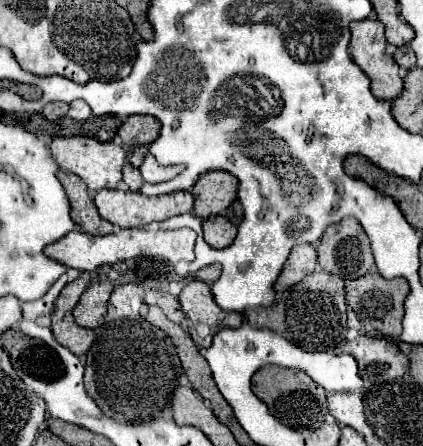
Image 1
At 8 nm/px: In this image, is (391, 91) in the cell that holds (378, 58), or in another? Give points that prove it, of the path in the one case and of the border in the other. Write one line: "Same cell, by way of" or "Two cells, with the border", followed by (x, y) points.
Same cell, by way of (383, 75)

